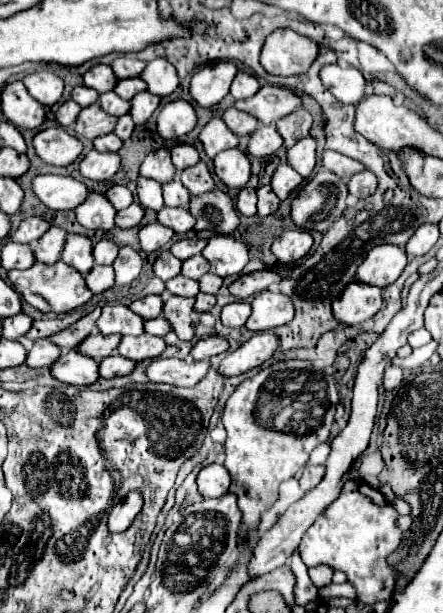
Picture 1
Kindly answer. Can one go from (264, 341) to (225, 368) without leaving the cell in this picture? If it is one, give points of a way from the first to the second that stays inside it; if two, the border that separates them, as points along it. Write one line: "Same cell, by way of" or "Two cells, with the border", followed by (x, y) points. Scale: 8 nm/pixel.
Same cell, by way of (246, 357)

